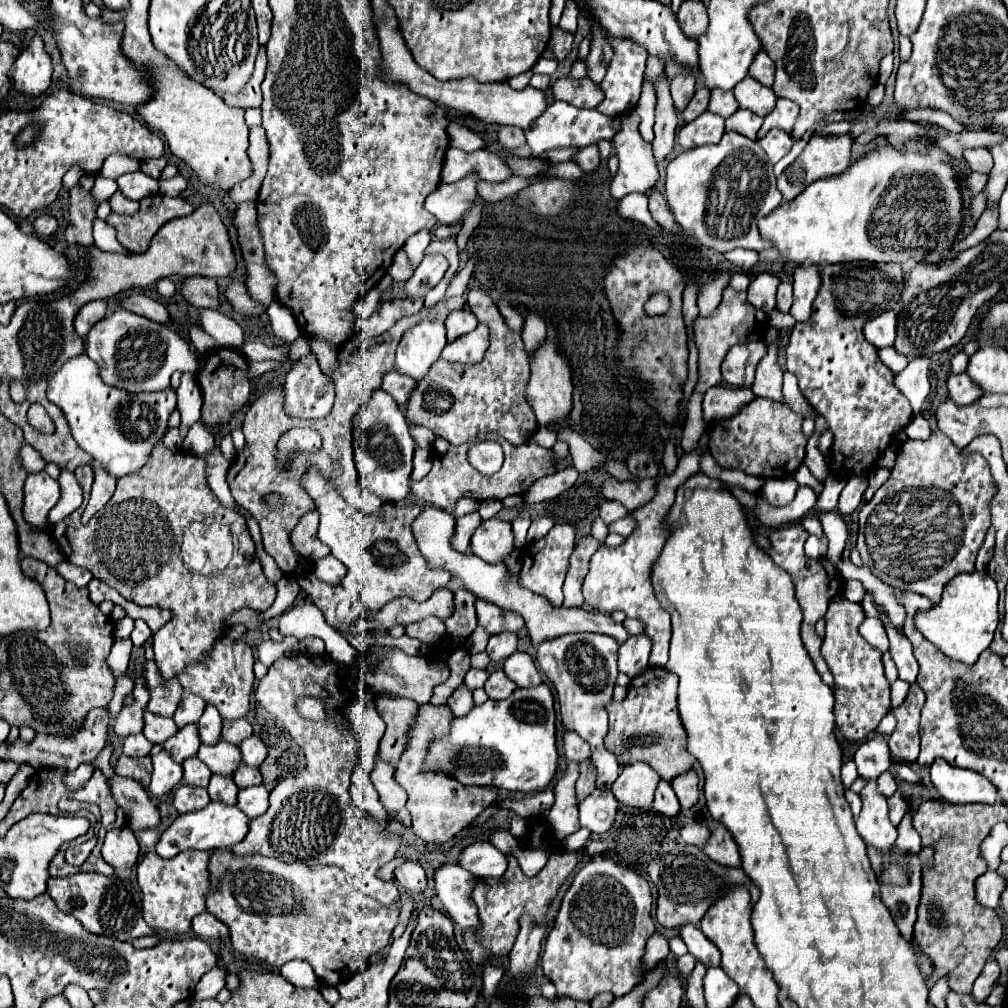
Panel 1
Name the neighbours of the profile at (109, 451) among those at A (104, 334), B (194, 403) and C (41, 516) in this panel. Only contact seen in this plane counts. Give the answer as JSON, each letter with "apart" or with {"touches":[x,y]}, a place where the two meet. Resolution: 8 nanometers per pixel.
{"A":{"touches":[117,386]},"B":{"touches":[176,399]},"C":"apart"}

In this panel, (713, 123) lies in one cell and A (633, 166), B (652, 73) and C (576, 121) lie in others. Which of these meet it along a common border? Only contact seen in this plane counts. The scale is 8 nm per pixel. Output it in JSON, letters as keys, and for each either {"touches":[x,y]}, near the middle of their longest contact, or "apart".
{"A":"apart","B":"apart","C":"apart"}

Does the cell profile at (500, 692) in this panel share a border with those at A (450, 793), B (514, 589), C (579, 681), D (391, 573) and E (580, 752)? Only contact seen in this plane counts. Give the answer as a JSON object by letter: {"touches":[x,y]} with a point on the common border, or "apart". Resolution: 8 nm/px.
{"A":"apart","B":"apart","C":"apart","D":"apart","E":"apart"}

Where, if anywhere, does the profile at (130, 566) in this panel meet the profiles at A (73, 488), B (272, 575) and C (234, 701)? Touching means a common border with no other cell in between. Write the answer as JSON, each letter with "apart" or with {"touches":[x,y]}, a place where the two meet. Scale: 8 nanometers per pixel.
{"A":{"touches":[68,516]},"B":{"touches":[261,567]},"C":{"touches":[202,656]}}

